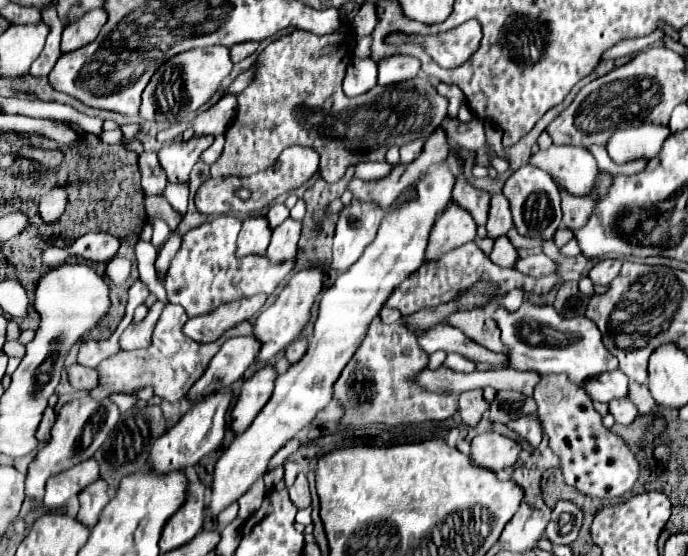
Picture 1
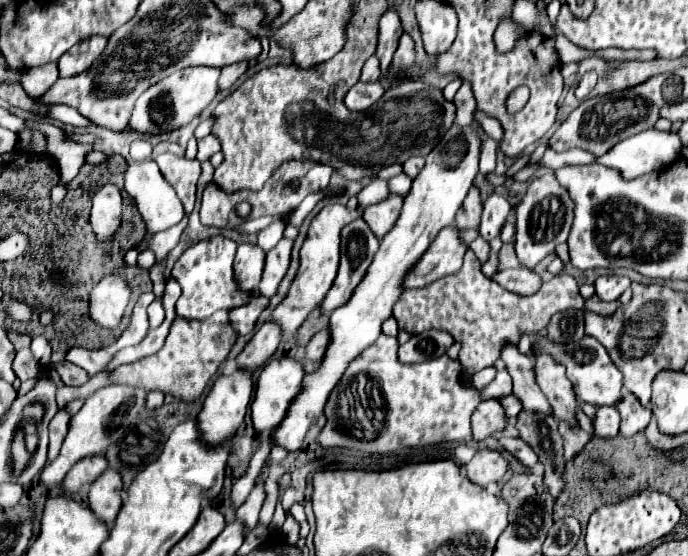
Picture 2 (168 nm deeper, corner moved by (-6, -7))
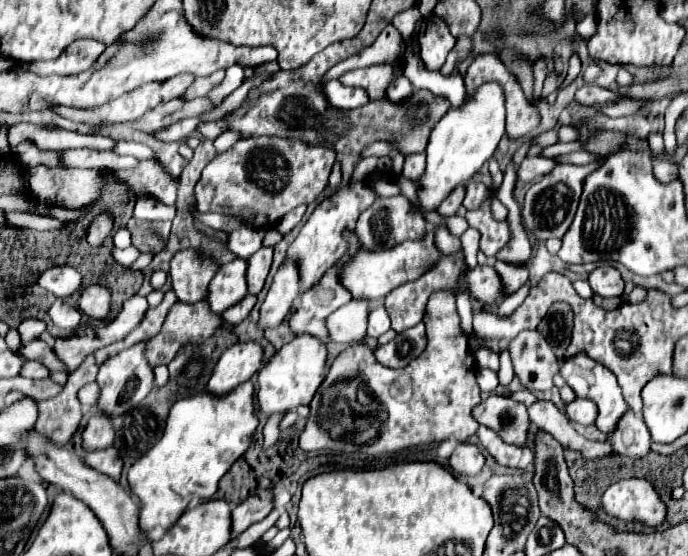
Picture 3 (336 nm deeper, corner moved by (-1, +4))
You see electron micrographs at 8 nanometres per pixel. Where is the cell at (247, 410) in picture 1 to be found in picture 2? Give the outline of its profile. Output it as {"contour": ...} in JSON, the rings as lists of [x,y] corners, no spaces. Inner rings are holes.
{"contour":[[[281,358],[281,360],[271,360],[259,374],[257,380],[257,388],[255,388],[255,396],[251,402],[251,420],[253,420],[253,428],[255,432],[269,432],[275,428],[275,424],[279,424],[291,404],[291,400],[299,394],[301,390],[301,378],[303,378],[303,368],[297,360],[293,358]]]}

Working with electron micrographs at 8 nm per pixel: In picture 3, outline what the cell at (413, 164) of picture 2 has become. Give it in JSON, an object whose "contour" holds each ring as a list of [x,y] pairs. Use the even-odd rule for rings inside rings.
{"contour":[[[424,153],[406,155],[406,159],[404,159],[404,171],[402,171],[402,175],[406,179],[418,181],[418,177],[422,175],[422,169],[426,169],[426,155]]]}

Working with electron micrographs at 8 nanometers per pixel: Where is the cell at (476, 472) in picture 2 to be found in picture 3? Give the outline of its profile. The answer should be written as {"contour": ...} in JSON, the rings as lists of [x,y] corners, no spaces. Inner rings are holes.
{"contour":[[[460,443],[460,445],[452,451],[452,455],[450,455],[450,459],[448,459],[450,469],[452,469],[454,473],[466,475],[466,477],[480,473],[482,467],[484,467],[484,463],[486,463],[486,459],[484,459],[484,455],[480,453],[480,449],[478,449],[476,445],[470,445],[470,443]]]}

